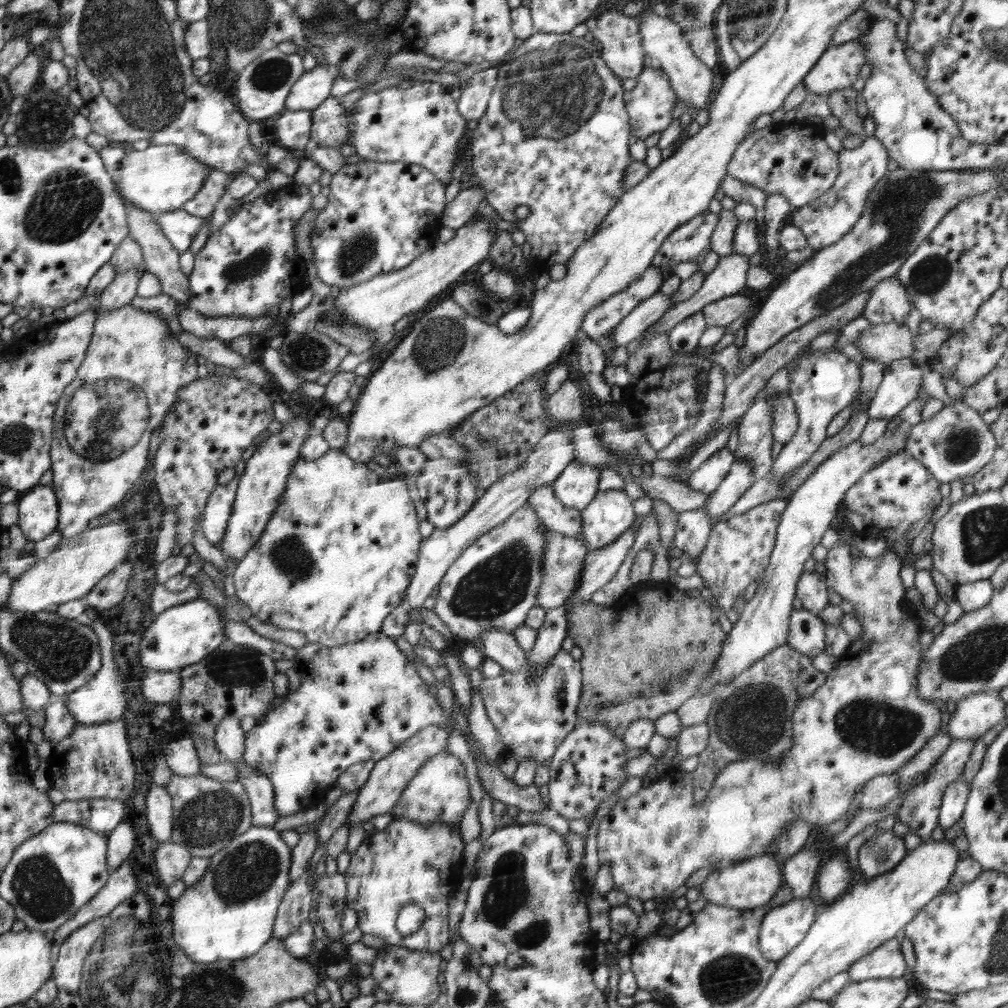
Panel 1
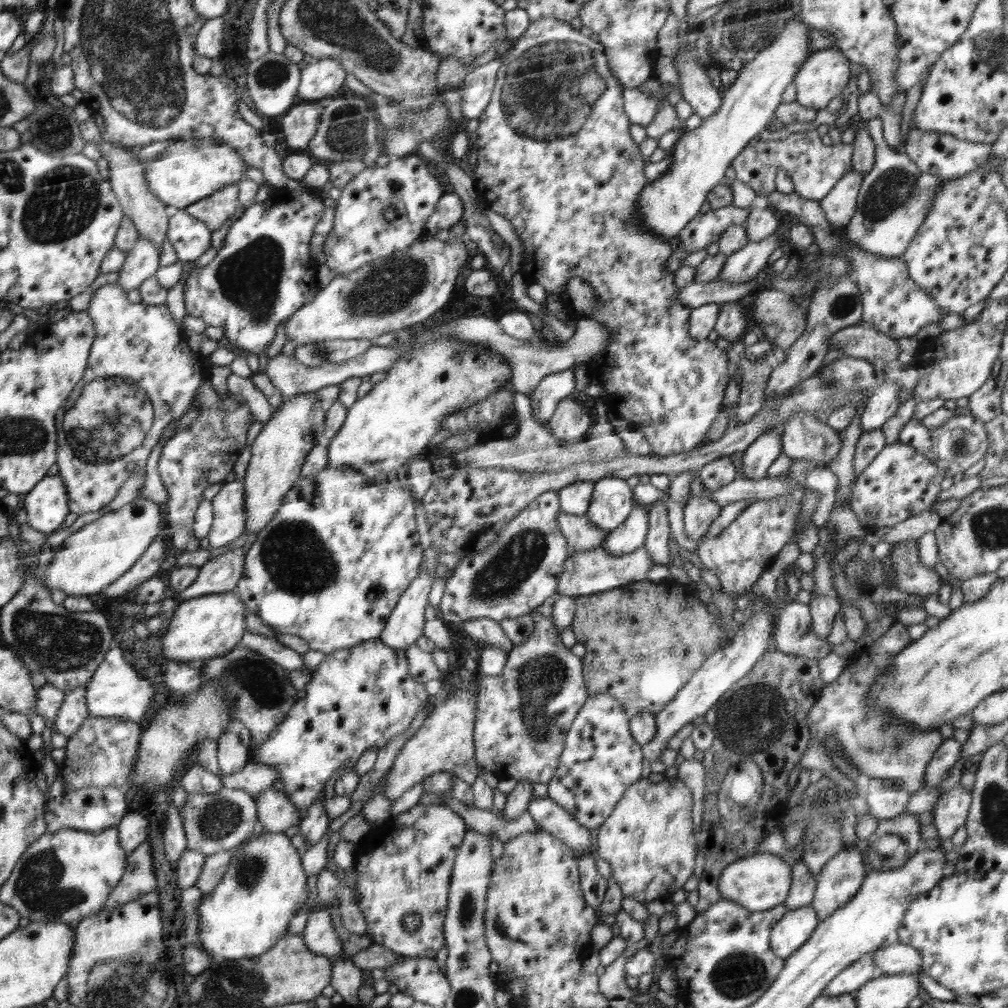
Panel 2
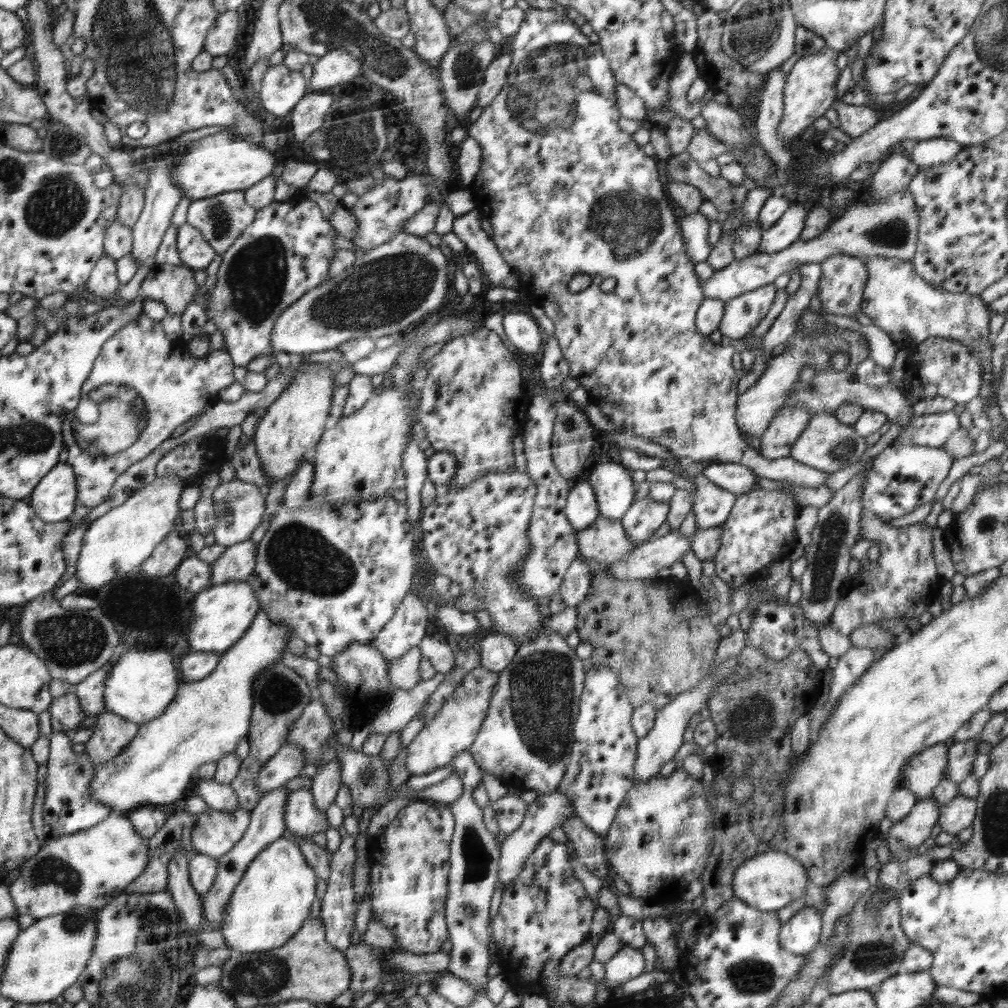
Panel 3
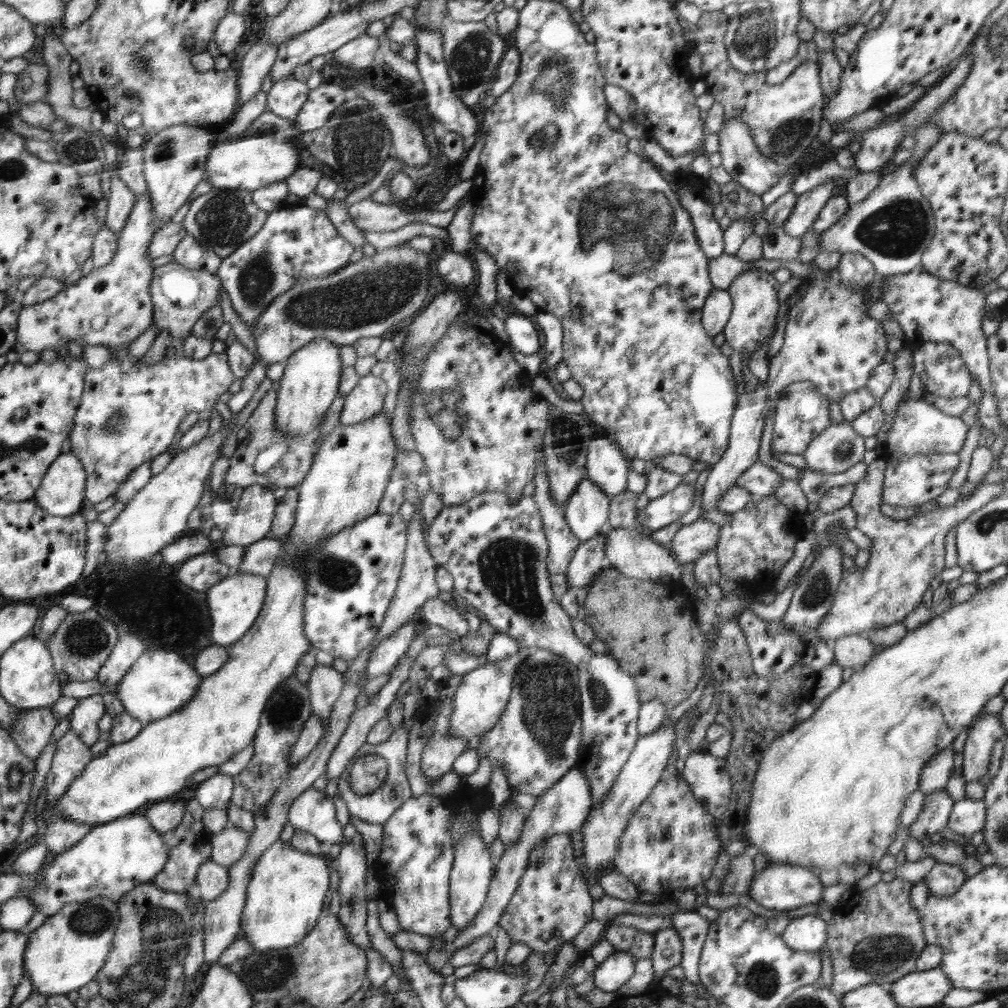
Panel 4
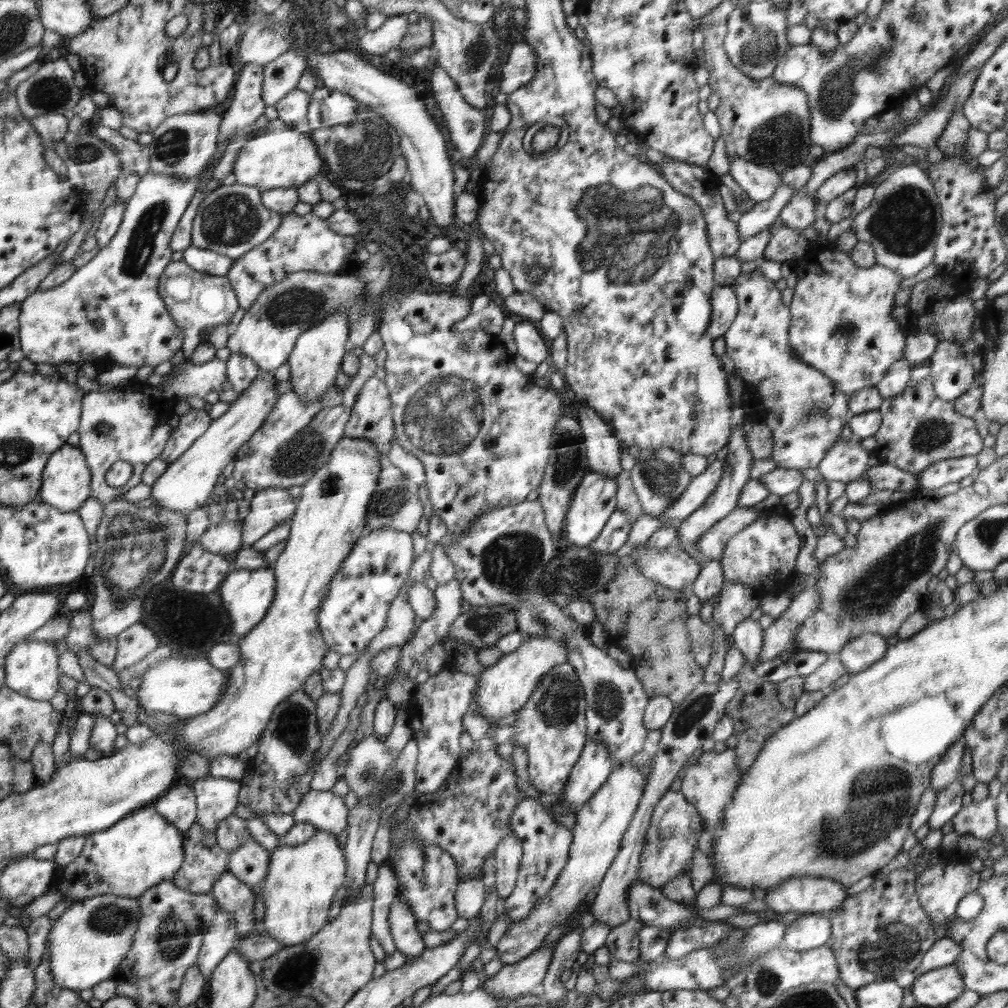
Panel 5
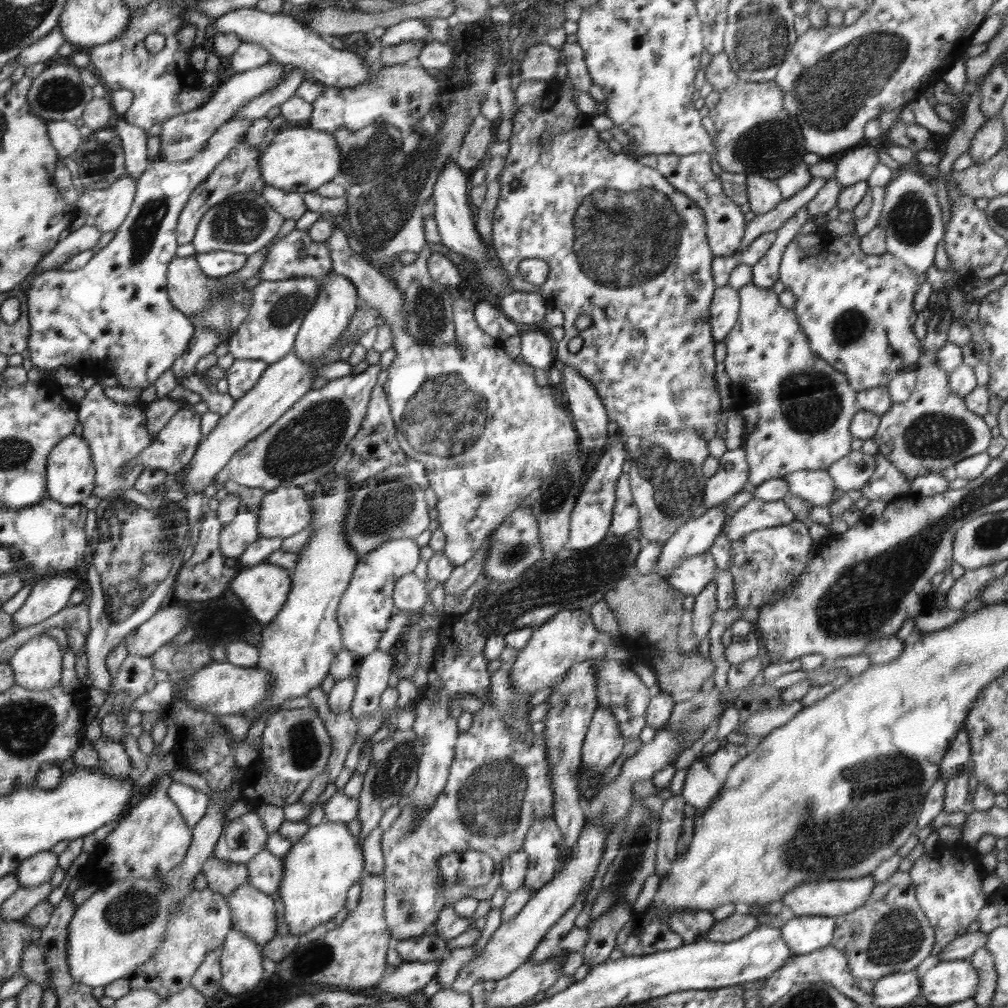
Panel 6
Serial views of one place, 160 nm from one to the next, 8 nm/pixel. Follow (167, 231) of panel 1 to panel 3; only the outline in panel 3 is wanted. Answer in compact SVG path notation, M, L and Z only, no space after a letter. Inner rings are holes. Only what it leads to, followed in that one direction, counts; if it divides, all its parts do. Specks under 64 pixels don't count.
M182 224L177 233L177 251L184 265L193 270L204 270L208 267L215 250L204 240L198 228Z

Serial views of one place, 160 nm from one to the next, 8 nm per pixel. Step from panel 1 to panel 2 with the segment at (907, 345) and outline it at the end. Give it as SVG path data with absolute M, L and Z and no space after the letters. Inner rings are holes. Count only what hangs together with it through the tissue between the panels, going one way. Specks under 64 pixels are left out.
M850 325L829 340L829 350L838 348L840 355L864 358L875 368L878 384L885 380L885 368L889 362L897 360L898 340L877 331L871 325Z

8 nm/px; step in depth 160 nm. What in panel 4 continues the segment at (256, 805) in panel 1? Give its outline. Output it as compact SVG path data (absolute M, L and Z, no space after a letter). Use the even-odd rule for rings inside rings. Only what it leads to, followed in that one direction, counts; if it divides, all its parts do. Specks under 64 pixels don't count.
M307 788L290 805L288 822L295 830L313 834L324 846L340 843L343 828L334 808L334 799L324 790Z

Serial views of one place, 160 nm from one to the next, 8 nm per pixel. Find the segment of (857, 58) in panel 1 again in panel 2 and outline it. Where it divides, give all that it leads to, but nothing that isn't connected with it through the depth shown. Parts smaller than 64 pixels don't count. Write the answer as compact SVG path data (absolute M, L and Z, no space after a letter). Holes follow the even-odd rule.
M836 46L813 52L796 72L796 102L816 111L845 92L850 78L850 61Z

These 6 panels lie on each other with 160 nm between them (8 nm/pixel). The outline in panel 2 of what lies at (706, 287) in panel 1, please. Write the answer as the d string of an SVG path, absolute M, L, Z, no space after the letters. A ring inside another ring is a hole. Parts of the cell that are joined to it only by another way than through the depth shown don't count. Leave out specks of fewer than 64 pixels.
M775 232L764 240L746 243L740 250L727 255L718 277L735 284L754 280L767 266L768 256L778 246L784 245L780 244L780 237Z

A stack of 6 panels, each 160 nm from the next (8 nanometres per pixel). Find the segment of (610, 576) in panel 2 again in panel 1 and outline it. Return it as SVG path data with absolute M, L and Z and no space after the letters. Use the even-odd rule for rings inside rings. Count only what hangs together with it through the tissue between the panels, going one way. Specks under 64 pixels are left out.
M548 528L543 535L545 536L544 564L542 564L544 576L537 592L537 605L547 611L563 606L577 589L584 572L588 550L582 538L567 537Z

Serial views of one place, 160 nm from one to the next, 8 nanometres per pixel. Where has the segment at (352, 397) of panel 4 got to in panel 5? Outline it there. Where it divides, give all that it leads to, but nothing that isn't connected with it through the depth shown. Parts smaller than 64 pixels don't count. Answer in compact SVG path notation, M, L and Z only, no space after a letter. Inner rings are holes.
M376 376L370 377L362 388L358 401L353 406L352 417L345 428L345 437L354 438L354 440L372 441L378 449L378 458L388 458L395 433L391 405L392 399L389 397L389 389L385 385L385 381L378 379Z

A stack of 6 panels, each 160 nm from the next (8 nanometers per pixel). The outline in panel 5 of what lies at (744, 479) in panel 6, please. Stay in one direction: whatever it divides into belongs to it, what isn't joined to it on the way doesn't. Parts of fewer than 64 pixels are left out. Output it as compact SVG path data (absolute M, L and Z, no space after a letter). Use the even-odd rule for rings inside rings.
M714 460L702 474L693 476L686 492L682 492L682 496L672 506L668 506L659 519L683 521L698 510L710 498L710 494L714 492L715 488L718 488L720 477L724 474L723 468L724 460Z

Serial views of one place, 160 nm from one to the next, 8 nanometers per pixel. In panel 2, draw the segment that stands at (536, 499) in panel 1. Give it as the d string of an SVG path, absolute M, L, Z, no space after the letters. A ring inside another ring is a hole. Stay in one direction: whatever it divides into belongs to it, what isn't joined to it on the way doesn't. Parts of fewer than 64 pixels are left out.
M561 510L557 514L557 527L566 537L570 554L602 547L610 532L598 528L586 515L576 516Z

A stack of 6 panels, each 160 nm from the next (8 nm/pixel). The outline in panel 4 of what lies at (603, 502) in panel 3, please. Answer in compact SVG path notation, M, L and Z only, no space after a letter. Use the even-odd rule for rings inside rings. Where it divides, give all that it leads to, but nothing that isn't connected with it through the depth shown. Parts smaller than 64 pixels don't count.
M595 429L587 451L586 479L598 486L608 499L624 493L627 488L630 460L604 433Z

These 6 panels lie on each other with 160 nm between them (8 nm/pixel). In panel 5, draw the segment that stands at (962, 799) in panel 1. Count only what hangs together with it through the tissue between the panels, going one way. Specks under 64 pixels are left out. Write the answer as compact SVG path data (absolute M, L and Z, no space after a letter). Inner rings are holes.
M986 797L980 802L972 801L968 806L962 806L951 820L954 830L960 835L970 834L974 838L991 838L997 833L996 803L995 798Z

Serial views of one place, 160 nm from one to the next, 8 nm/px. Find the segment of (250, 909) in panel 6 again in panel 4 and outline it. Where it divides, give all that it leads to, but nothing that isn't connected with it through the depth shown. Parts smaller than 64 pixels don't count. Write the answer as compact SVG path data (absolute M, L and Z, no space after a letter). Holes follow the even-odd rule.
M212 860L202 863L198 869L195 884L198 898L204 902L214 901L229 886L229 870L227 866L219 865Z

